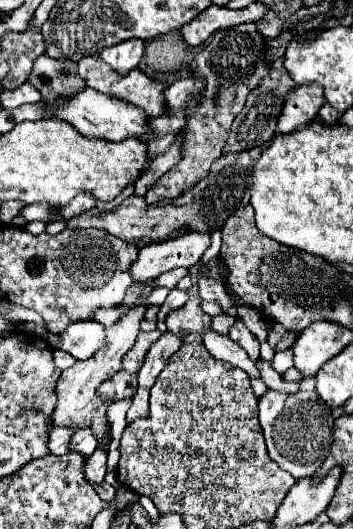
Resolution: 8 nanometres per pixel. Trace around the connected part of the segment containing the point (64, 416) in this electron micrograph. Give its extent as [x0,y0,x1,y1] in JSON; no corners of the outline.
[53,300,145,440]

